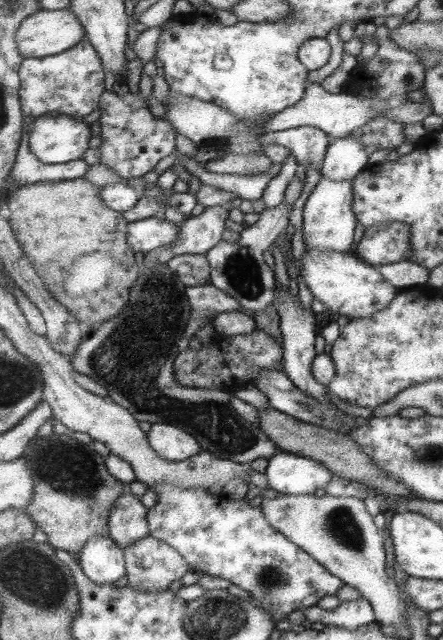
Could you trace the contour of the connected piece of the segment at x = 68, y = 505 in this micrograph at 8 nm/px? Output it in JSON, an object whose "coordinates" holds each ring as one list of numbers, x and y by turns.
{"coordinates":[[55,435,38,438,34,436,29,445,34,445,32,453,26,455,30,457,30,463,26,463,30,475,33,479,32,500,23,509,36,527,46,534,47,542,55,549,61,549,70,555,77,557,83,545,90,537,109,535,108,518,114,502,125,492,122,482,114,479,107,473,104,458,92,452,92,449,75,441,71,435]]}

